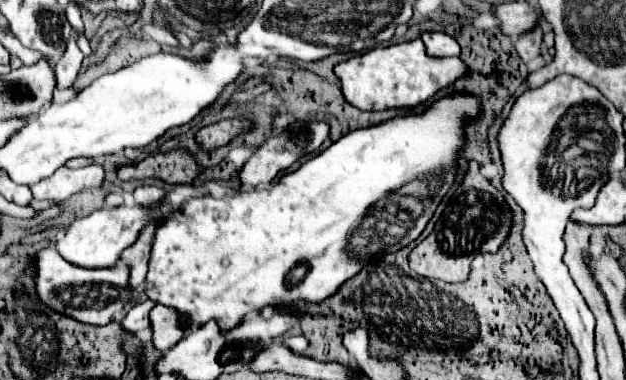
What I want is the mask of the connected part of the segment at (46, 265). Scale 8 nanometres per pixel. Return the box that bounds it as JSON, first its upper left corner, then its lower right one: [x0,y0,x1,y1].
[35,246,131,326]

